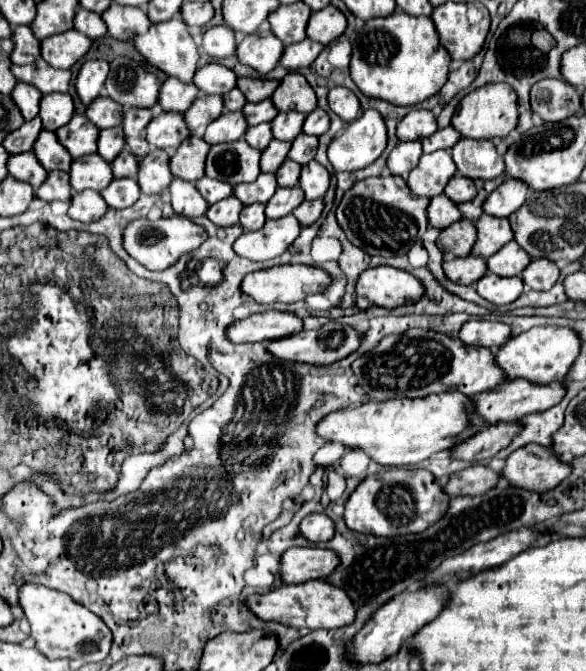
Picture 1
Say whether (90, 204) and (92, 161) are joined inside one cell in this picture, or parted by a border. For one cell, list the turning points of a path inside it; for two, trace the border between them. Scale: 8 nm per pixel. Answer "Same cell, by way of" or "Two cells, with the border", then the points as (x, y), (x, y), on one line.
Two cells, with the border (71, 193), (81, 192), (85, 189), (90, 189), (100, 193)

